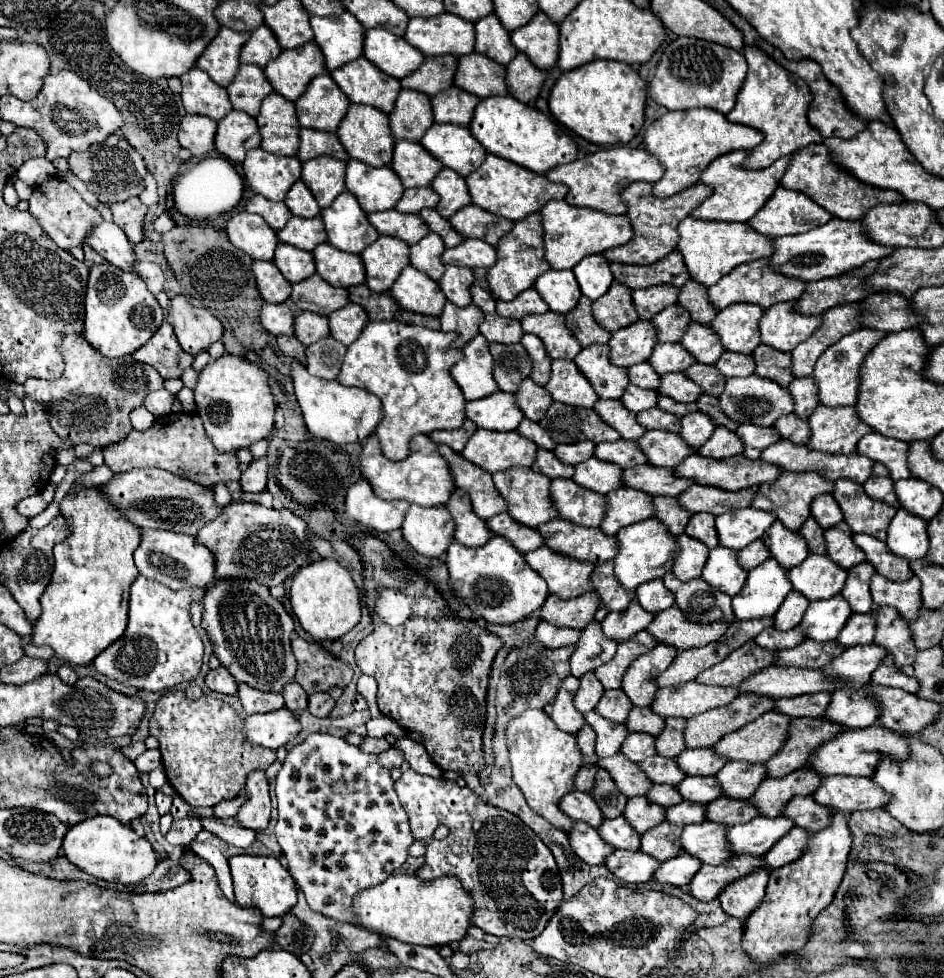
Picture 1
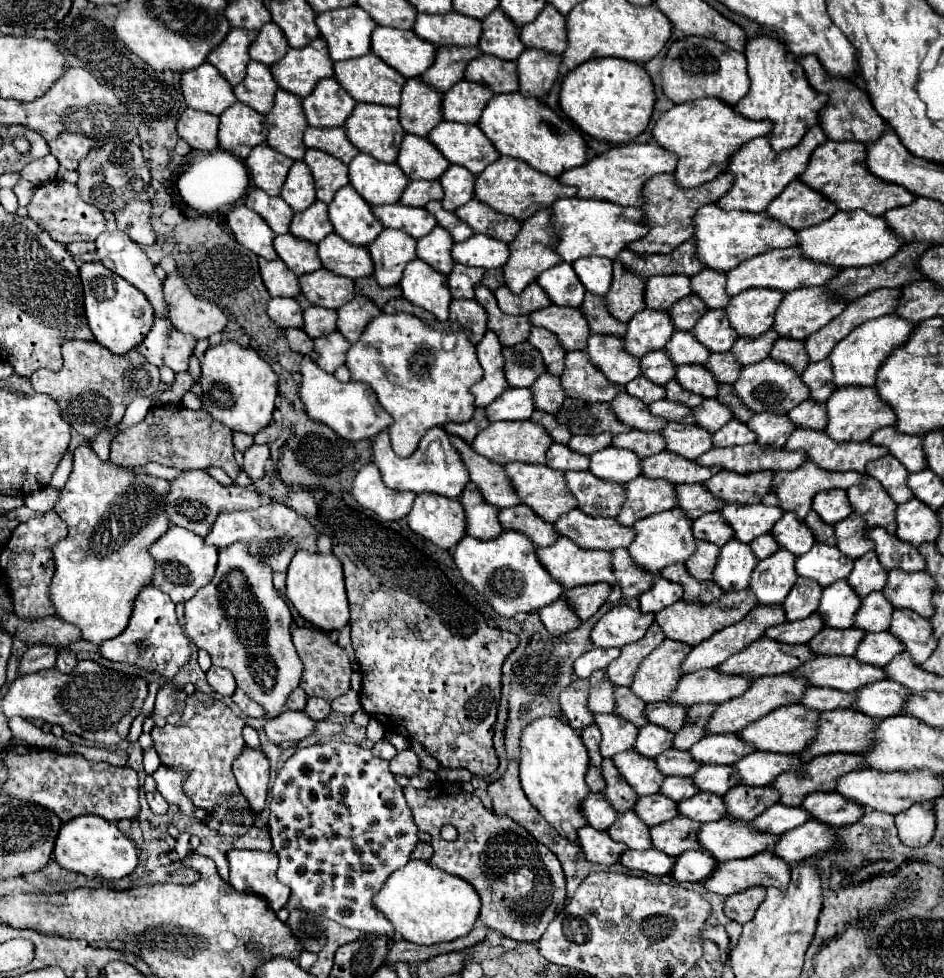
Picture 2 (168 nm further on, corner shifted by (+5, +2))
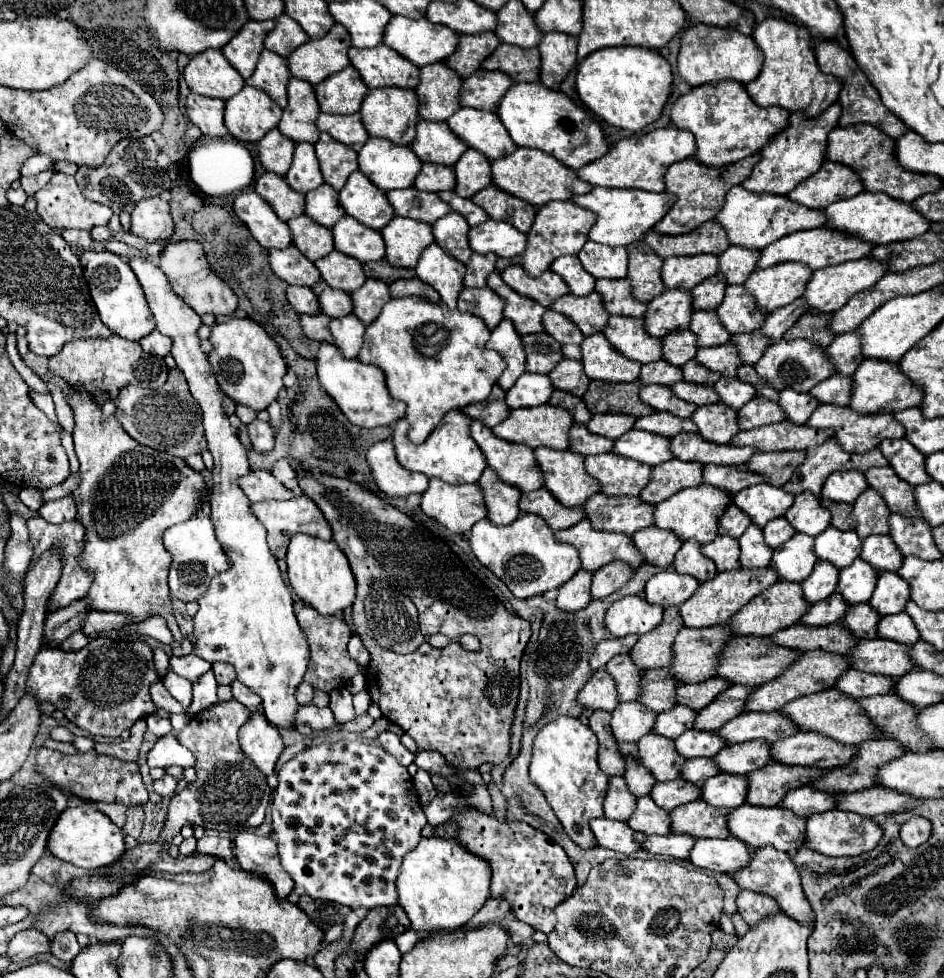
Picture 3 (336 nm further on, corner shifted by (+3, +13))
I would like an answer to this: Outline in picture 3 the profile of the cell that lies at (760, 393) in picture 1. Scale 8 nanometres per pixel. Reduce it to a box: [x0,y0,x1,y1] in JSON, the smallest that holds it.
[756,339,836,393]

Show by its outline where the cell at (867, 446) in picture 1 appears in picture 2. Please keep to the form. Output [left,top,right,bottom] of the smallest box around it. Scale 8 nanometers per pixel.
[870,428,924,472]

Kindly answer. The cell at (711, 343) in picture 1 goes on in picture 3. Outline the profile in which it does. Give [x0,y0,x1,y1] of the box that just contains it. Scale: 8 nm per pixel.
[716,285,766,333]

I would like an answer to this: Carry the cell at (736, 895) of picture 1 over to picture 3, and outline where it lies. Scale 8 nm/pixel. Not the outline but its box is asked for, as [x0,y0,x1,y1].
[736,889,780,927]

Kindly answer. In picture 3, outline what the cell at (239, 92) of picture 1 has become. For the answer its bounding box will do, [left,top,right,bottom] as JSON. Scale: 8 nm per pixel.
[246,49,292,109]

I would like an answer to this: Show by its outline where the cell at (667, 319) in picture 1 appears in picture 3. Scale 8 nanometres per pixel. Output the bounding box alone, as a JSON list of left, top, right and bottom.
[692,273,728,309]

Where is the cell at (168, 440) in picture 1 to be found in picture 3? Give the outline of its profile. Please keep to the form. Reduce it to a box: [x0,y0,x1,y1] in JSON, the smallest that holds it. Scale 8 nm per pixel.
[114,369,208,457]

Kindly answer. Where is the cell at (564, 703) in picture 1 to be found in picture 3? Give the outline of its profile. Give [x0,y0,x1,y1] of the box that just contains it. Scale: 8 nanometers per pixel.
[578,669,618,711]

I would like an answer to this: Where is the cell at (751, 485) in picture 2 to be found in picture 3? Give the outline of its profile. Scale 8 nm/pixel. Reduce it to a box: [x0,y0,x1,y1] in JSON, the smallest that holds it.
[746,451,806,487]

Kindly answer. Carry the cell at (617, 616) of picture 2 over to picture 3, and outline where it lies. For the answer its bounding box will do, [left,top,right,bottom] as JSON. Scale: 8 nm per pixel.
[606,595,662,637]

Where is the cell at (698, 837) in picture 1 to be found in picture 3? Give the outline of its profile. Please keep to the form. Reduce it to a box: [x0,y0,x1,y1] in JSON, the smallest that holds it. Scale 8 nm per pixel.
[728,805,806,851]

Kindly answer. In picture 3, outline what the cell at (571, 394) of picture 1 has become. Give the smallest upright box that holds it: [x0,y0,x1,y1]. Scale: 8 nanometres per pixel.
[582,333,640,383]

